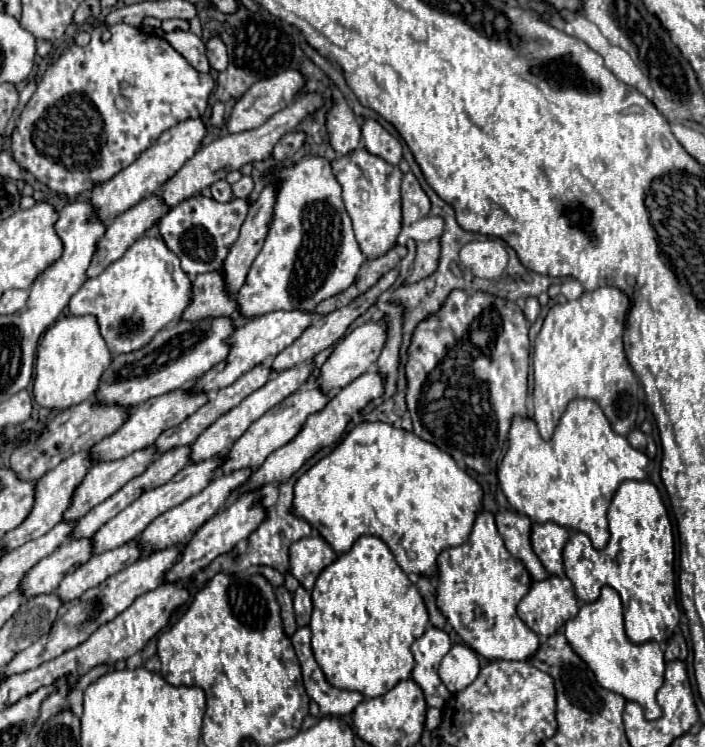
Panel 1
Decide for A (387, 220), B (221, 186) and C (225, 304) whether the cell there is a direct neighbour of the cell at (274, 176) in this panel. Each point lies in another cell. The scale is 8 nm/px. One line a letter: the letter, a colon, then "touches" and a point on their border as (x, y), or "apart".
A: touches (347, 212)
B: apart
C: touches (236, 304)

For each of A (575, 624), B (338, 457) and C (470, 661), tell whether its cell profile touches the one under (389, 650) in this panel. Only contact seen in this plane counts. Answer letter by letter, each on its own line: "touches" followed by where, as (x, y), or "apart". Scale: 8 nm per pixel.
A: apart
B: touches (386, 546)
C: apart

